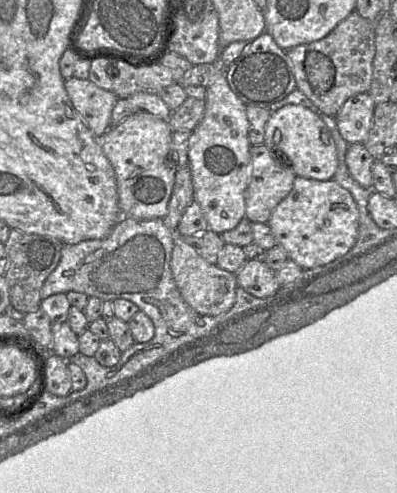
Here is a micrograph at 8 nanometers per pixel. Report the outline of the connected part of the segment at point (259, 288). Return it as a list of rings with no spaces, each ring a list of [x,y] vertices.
[[[246,260],[235,275],[238,286],[255,297],[271,296],[280,287],[276,272],[264,261]]]

